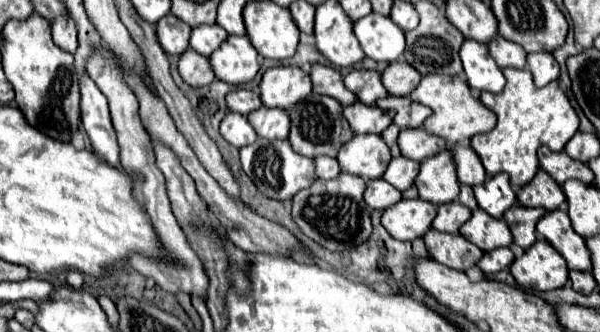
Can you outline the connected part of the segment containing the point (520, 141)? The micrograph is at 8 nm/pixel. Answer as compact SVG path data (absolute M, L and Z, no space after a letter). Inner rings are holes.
M503 69L503 75L507 79L507 85L501 93L493 95L493 93L481 93L481 101L487 109L491 109L497 115L497 127L489 133L483 135L475 135L471 139L471 147L477 151L477 155L481 157L481 163L487 171L487 175L497 175L497 173L507 173L511 179L513 187L521 187L527 185L533 175L537 173L537 149L541 145L547 145L553 151L563 151L565 143L577 133L579 129L579 117L575 113L575 109L571 107L567 95L559 89L557 81L545 85L545 87L535 87L533 85L533 77L529 69Z

